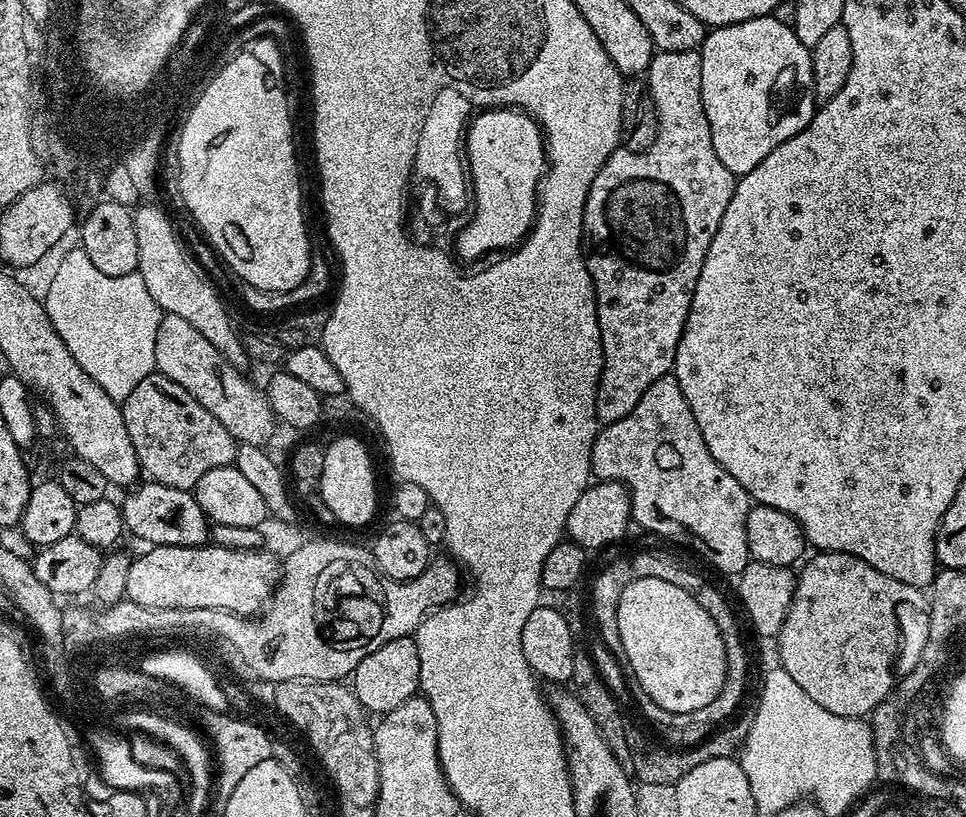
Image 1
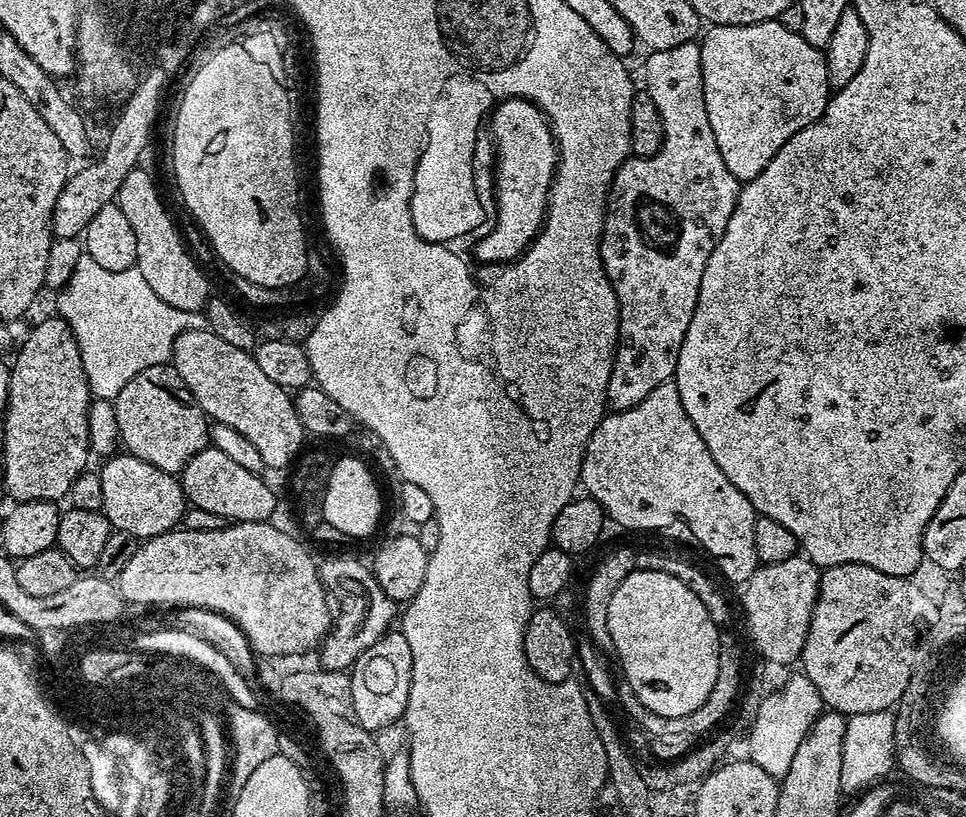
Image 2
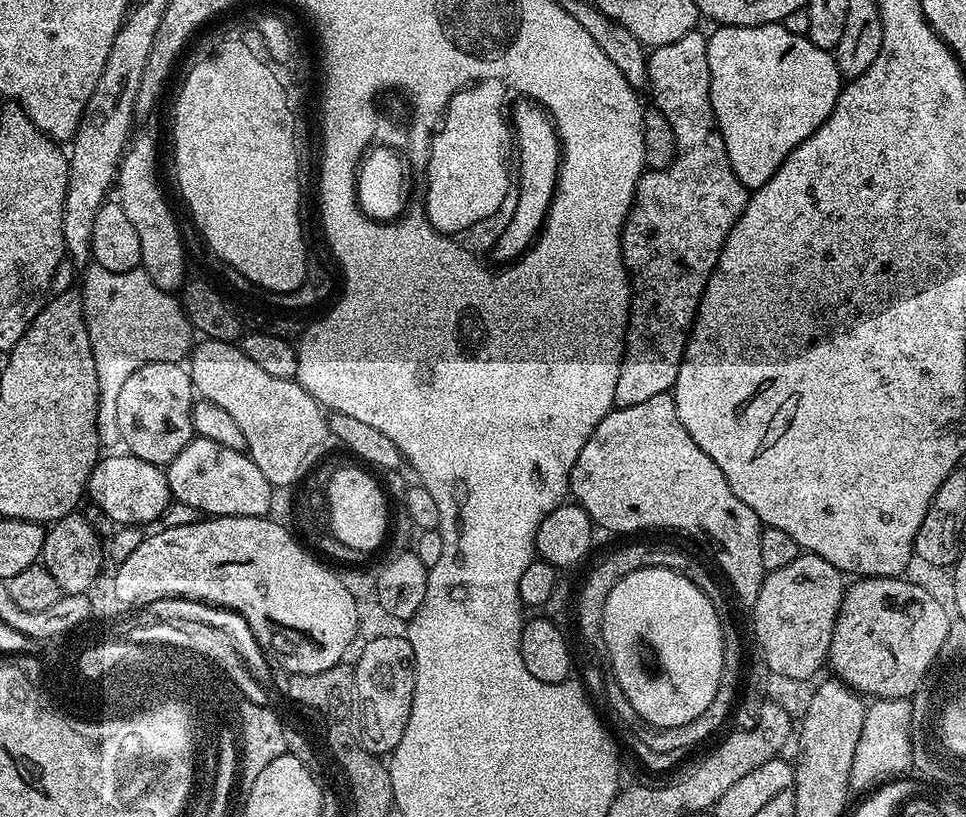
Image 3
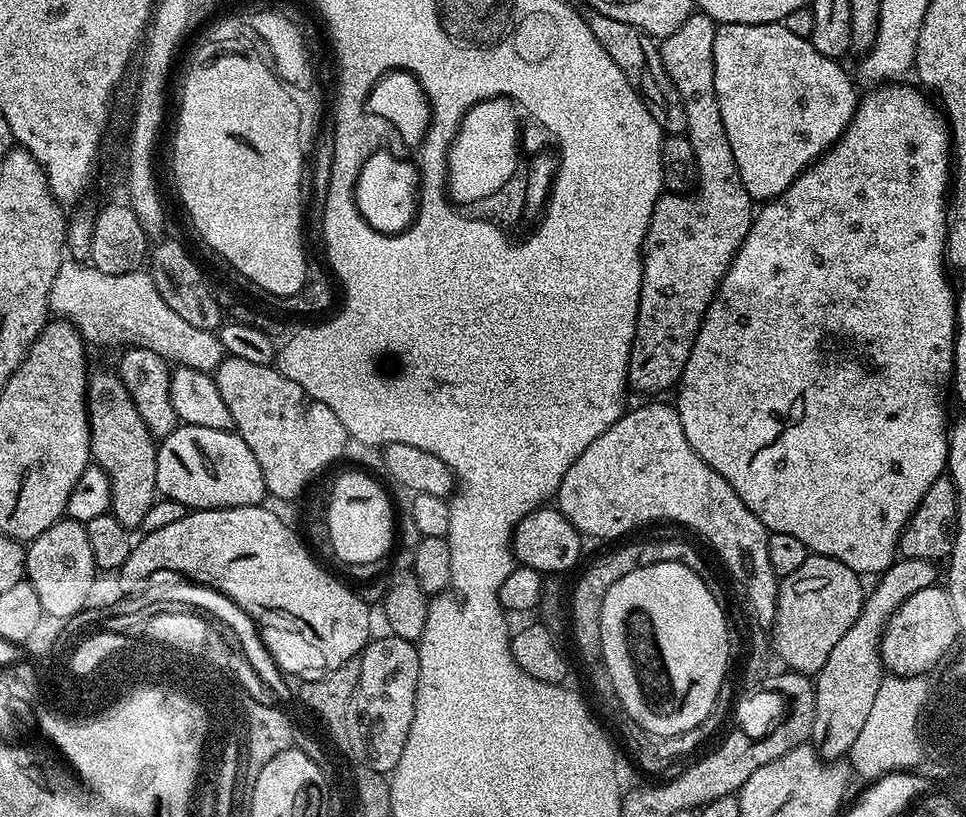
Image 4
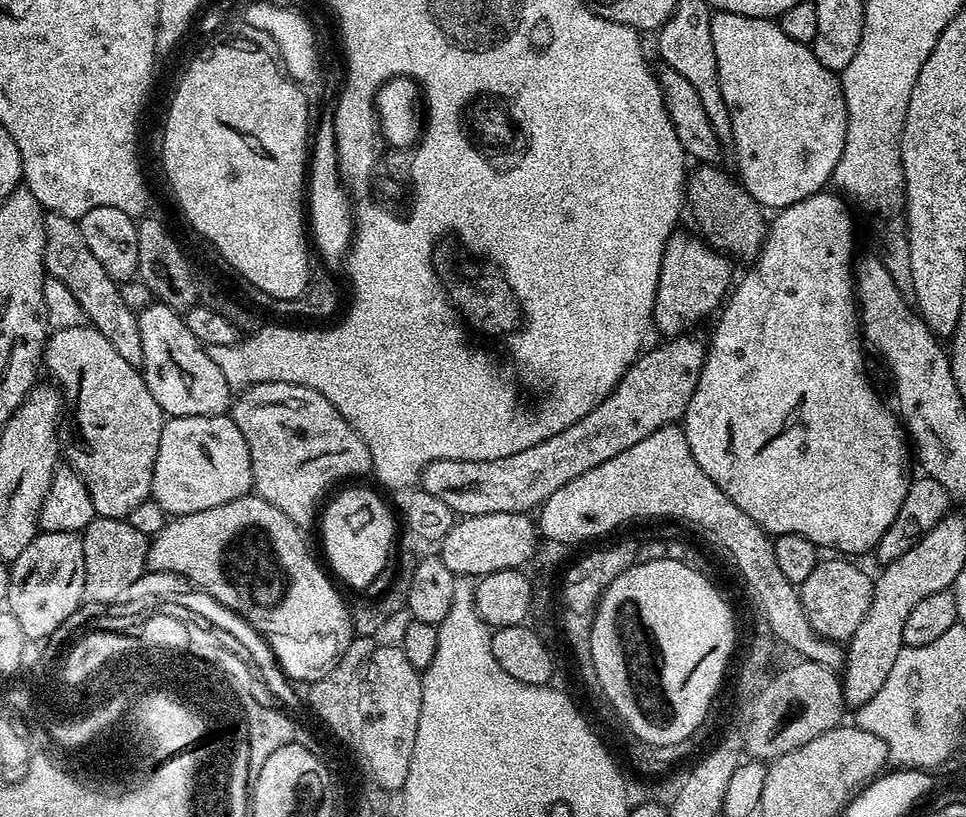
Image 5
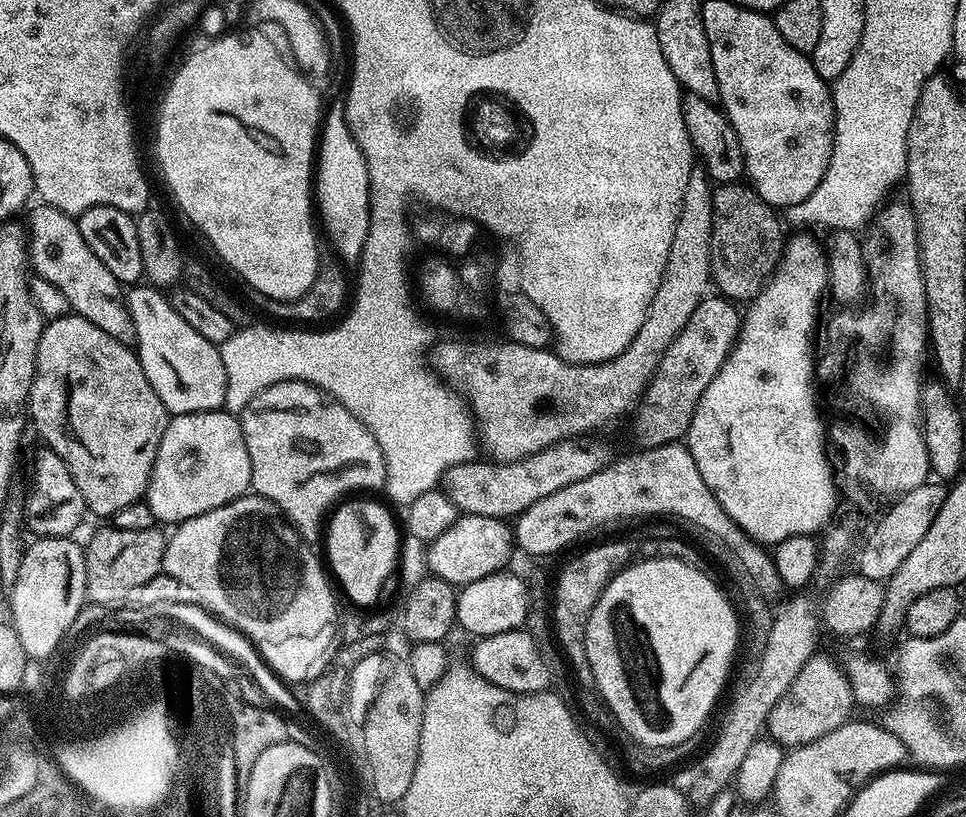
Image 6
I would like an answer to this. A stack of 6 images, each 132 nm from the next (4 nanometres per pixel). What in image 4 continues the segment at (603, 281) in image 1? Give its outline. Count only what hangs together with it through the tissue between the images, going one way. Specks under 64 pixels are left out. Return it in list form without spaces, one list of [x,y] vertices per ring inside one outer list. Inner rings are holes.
[[[696,10],[686,18],[686,22],[682,22],[682,26],[678,26],[678,30],[674,30],[674,34],[663,37],[658,44],[662,66],[666,66],[666,74],[670,74],[670,82],[678,90],[686,110],[686,135],[692,143],[698,177],[694,192],[700,196],[661,194],[654,206],[644,245],[640,247],[642,290],[627,378],[627,383],[631,387],[633,384],[640,392],[664,392],[667,388],[675,389],[679,385],[686,358],[690,358],[696,332],[704,320],[704,311],[708,309],[708,304],[720,286],[720,280],[726,274],[734,254],[742,246],[754,219],[754,201],[746,186],[742,186],[742,178],[734,162],[734,150],[730,150],[726,126],[722,126],[722,110],[718,110],[718,98],[714,90],[714,38],[717,27],[715,20]]]

